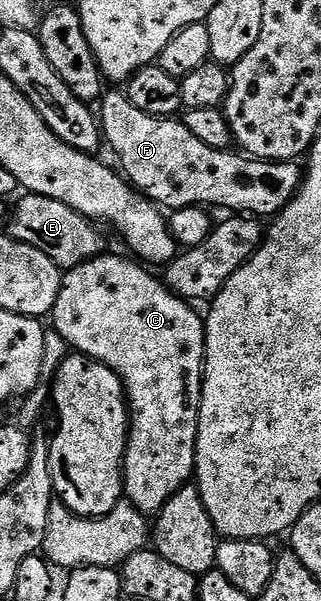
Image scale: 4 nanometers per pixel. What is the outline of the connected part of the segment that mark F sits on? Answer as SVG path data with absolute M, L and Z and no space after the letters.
M109 90L99 100L99 126L104 142L117 154L126 180L162 209L175 212L200 205L206 209L226 207L229 210L226 212L244 213L249 217L275 217L292 201L302 185L303 167L300 162L284 159L277 163L273 159L255 159L233 149L211 149L211 145L199 141L199 137L195 137L180 118L151 117L151 113L135 109L124 90Z

